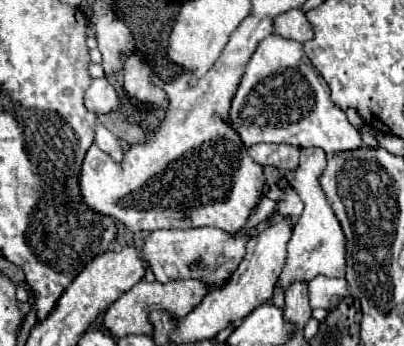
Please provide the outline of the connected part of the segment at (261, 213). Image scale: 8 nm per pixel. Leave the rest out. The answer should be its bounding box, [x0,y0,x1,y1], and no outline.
[246,197,278,227]

